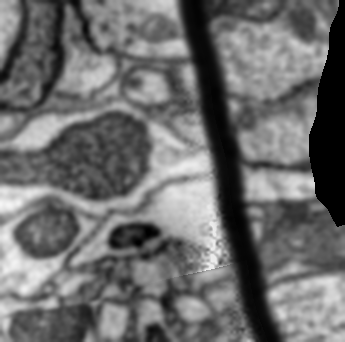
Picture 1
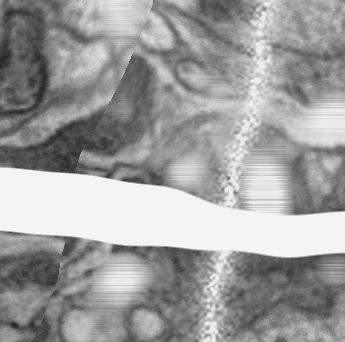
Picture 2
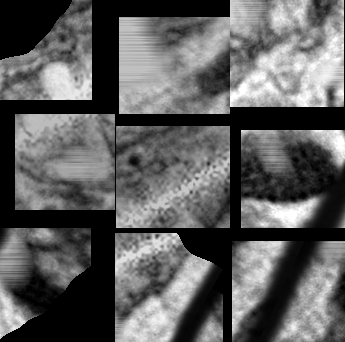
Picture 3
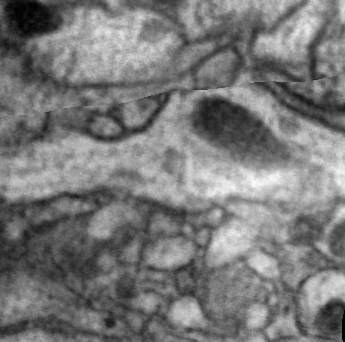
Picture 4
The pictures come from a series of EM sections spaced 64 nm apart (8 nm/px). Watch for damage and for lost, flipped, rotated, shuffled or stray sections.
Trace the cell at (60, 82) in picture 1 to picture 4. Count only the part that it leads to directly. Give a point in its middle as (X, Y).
(290, 41)

